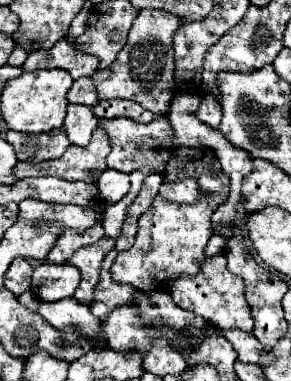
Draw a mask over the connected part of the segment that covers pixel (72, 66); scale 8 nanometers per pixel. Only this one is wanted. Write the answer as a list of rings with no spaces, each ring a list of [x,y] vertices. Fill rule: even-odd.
[[[60,39],[50,51],[40,49],[36,53],[30,53],[24,61],[24,71],[36,71],[36,69],[64,69],[72,75],[72,79],[80,77],[92,77],[98,69],[100,61],[92,55],[84,55],[66,39]]]

